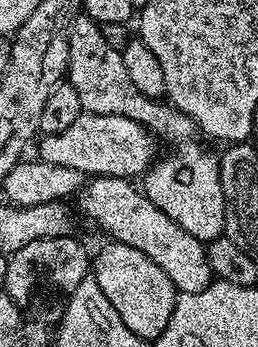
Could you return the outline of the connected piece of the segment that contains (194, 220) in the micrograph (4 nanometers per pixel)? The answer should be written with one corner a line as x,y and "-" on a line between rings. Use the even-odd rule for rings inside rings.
84,16
74,18
69,29
69,69
67,81
79,92
79,104
87,114
106,114
107,116
127,116
127,120
135,120
140,126
146,127
150,134
156,136
162,143
170,142
174,146
173,154
162,153
153,165
143,175
143,192
159,208
159,212
167,212
179,228
191,232
202,244
222,237
225,233
225,201
223,188
219,180
220,157
212,154
205,146
200,146
193,137
198,137
199,131
193,121
186,114
179,112
168,101
159,98
148,98
131,84
131,76
127,76
127,67
123,65
123,56
120,50
111,48
107,40
103,40
101,28
93,19

